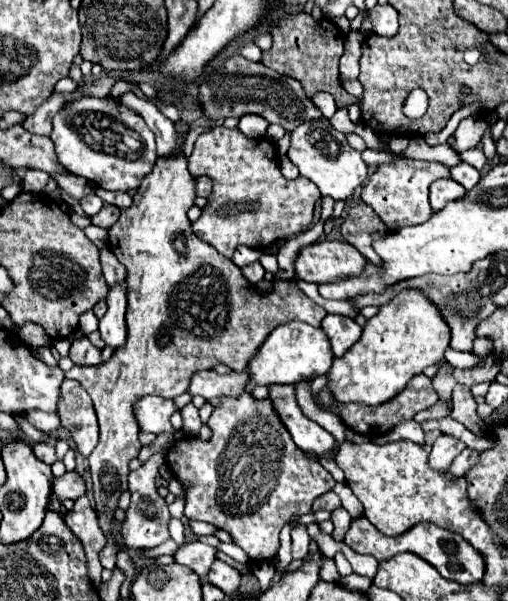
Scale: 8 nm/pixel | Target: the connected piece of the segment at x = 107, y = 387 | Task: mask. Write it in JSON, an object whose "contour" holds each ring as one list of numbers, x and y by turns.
{"contour":[[185,122,175,124,177,132,177,150,171,156,163,156,155,162,153,170,143,178,141,186,137,188,137,194,133,196,133,204,127,210,121,210,121,218,109,228,109,244,113,254,119,258,119,262,127,268,127,332,129,340,125,348,119,348,109,362,97,364,97,366,73,366,69,372,65,372,67,378,79,380,81,386,89,392,95,404,97,420,101,438,95,450,89,456,89,468,93,476,93,490,95,490,95,508,99,516,101,530,107,536,107,546,99,552,99,560,103,568,113,570,115,568,115,540,109,534,113,512,117,510,117,500,121,492,127,490,127,474,129,474,129,460,135,458,141,450,141,442,137,440,139,428,137,420,133,416,133,406,129,406,137,396,145,394,157,394,163,398,175,398,183,392,187,392,189,376,197,370,211,370,217,364,225,364,233,368,235,372,243,372,247,368,247,362,257,352,257,348,263,344,263,340,269,336,269,332,285,322,301,320,311,326,321,326,321,320,327,316,327,312,317,306,313,300,309,300,299,288,295,278,291,280,273,280,273,288,267,294,261,294,255,284,251,284,241,268,221,256,213,246,203,242,193,230,191,222,187,218,187,210,193,206,195,200,195,186,197,178,187,168,187,158,183,154,185,138,189,134,191,126]]}

